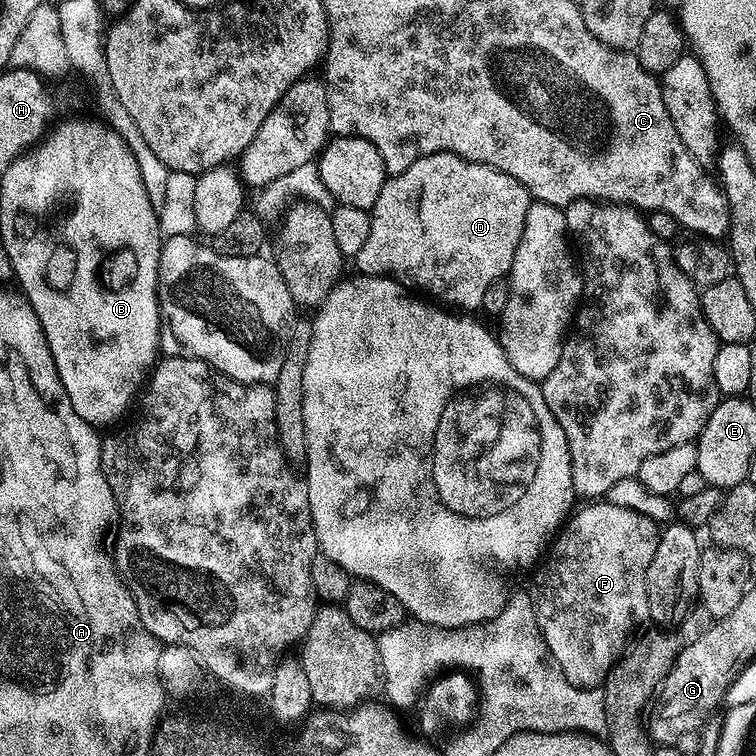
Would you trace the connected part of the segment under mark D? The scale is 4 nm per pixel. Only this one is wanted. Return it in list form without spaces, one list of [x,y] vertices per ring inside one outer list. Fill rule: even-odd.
[[[439,152],[426,158],[418,158],[418,162],[406,166],[406,170],[402,170],[402,174],[388,176],[385,179],[382,194],[378,194],[378,202],[374,202],[374,206],[370,210],[372,214],[370,235],[366,238],[366,243],[362,245],[362,250],[358,250],[358,254],[354,257],[355,271],[362,276],[388,276],[404,285],[405,289],[415,290],[417,293],[425,292],[425,294],[420,294],[452,310],[472,310],[468,308],[480,310],[482,309],[482,298],[490,287],[490,282],[505,279],[512,269],[514,250],[518,250],[518,242],[522,238],[522,226],[526,226],[526,210],[529,203],[530,197],[528,191],[522,186],[522,182],[510,178],[510,174],[506,174],[502,170],[491,168],[489,164],[479,164],[461,156],[454,156],[451,152]]]

